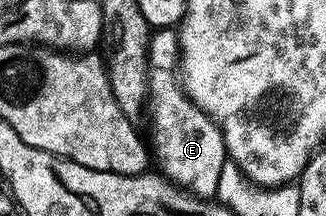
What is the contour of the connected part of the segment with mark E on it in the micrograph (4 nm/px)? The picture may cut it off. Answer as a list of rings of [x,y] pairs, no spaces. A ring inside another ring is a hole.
[[[158,28],[151,33],[148,62],[148,112],[154,116],[154,130],[158,133],[157,169],[183,190],[198,198],[213,199],[218,192],[220,172],[228,161],[226,145],[221,128],[186,94],[180,77],[180,34],[177,29]]]

